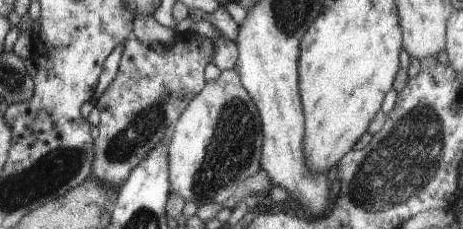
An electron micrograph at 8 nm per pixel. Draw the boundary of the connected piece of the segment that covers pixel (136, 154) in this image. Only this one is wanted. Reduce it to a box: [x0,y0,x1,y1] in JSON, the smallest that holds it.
[89,33,214,190]

